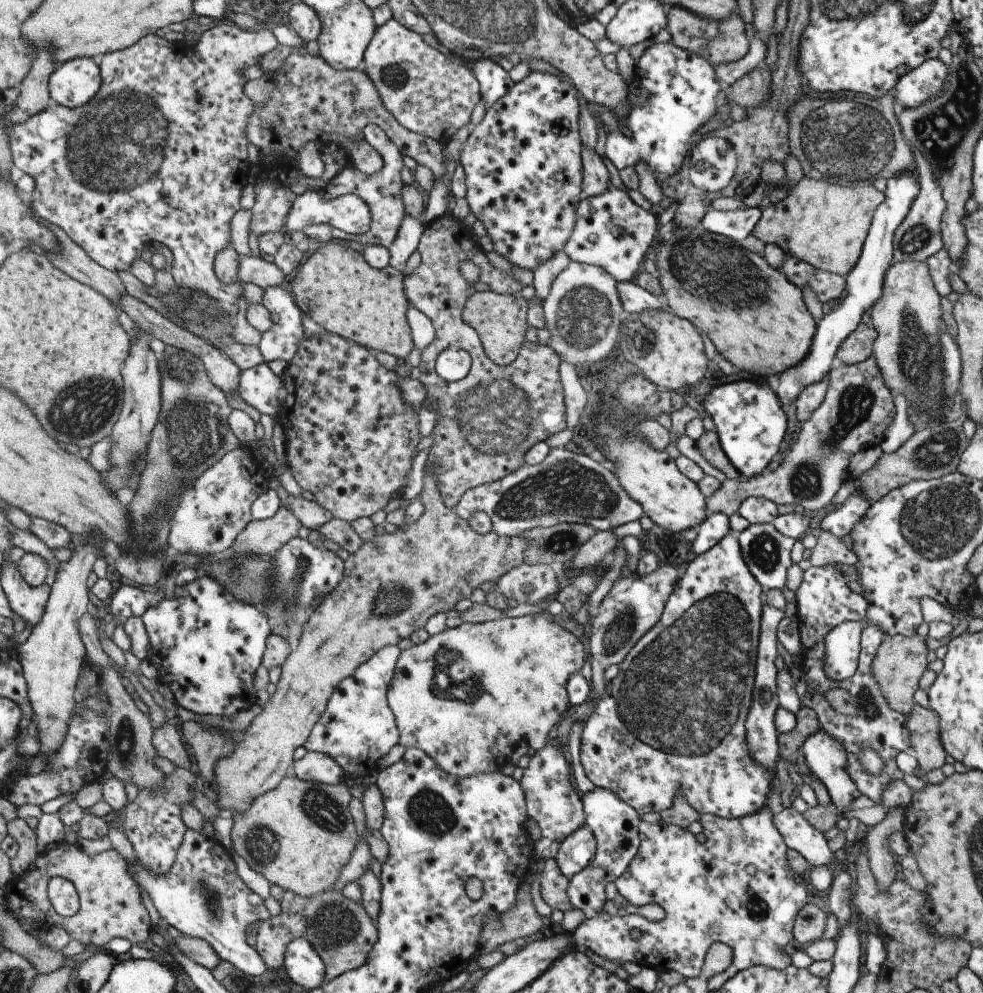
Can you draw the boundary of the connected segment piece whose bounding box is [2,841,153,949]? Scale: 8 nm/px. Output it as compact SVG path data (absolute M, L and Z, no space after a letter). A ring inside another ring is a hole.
M66 841L61 847L51 849L43 855L39 854L38 859L32 864L24 877L15 877L12 882L4 886L5 904L8 909L22 922L21 928L25 930L29 924L36 923L38 928L65 927L72 938L79 940L85 946L96 946L104 948L115 938L125 938L132 945L141 944L149 940L153 932L152 918L149 909L143 902L143 895L139 890L138 882L132 877L127 860L110 848L102 853L89 856L85 850L81 850L77 843L69 844ZM53 877L63 877L75 884L80 894L80 911L72 917L60 915L51 899L49 898L49 883Z

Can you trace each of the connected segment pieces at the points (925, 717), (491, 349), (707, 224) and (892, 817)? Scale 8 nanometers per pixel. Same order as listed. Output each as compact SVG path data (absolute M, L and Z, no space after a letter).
M914 703L912 712L906 715L906 729L909 735L909 750L916 759L916 768L923 775L920 778L924 779L925 773L929 770L937 770L945 764L945 752L943 750L939 735L938 735L938 716L931 709L925 709Z
M477 291L469 297L469 304L465 305L465 320L473 324L476 332L481 332L480 340L485 340L484 352L494 363L505 366L516 359L519 347L524 341L526 323L526 310L528 301L519 295L500 295L493 291Z
M740 207L732 211L718 211L708 208L704 215L697 222L697 226L704 231L709 231L728 240L739 243L748 234L751 234L757 219L760 217L761 208Z
M892 808L888 810L883 820L874 824L864 836L863 848L866 850L870 871L880 891L884 891L898 875L899 868L889 854L888 840L893 833L903 833L903 826L903 810Z

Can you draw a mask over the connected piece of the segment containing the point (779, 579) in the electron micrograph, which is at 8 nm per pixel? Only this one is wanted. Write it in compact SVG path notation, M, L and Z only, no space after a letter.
M771 523L749 525L745 530L738 532L735 537L739 543L741 558L745 566L747 566L762 590L784 588L785 572L793 563L790 559L790 550L796 540L777 532Z

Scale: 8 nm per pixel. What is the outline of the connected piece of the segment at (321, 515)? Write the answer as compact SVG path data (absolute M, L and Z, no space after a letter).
M291 496L289 498L289 508L293 514L308 528L314 537L317 536L320 528L334 518L333 513L323 508L315 499L308 499L305 496Z

